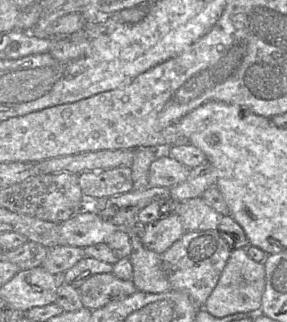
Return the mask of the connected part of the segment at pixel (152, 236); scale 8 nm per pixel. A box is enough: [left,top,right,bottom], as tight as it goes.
[141,213,185,254]

